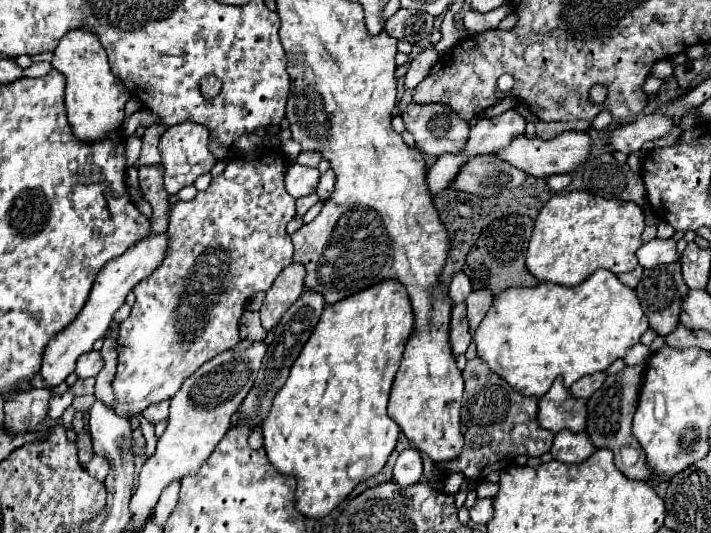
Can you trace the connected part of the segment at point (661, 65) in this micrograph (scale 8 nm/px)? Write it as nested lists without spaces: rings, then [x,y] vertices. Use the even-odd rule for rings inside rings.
[[[669,59],[664,61],[658,61],[654,67],[652,67],[652,75],[656,75],[660,79],[667,81],[673,77],[673,63]]]

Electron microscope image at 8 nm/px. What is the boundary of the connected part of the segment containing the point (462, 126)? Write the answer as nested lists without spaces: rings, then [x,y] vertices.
[[[410,103],[402,113],[406,131],[414,135],[416,147],[430,155],[440,157],[444,153],[458,153],[470,133],[466,121],[462,121],[450,107],[432,103]]]

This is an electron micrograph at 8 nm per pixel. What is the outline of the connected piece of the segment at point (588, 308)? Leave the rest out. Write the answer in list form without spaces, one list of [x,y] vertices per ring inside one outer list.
[[[598,269],[584,283],[576,287],[562,287],[554,283],[540,283],[534,289],[508,289],[494,299],[490,311],[482,319],[474,333],[478,355],[490,365],[494,373],[506,379],[518,393],[542,397],[556,377],[562,377],[564,387],[586,375],[606,371],[616,359],[624,359],[630,347],[640,343],[640,337],[648,329],[646,313],[634,289],[626,287],[612,271]]]

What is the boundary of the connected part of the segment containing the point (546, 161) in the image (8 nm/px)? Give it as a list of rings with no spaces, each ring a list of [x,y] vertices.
[[[566,131],[550,141],[542,141],[540,137],[534,139],[526,139],[524,135],[516,137],[506,149],[500,149],[496,155],[504,161],[508,161],[510,165],[536,175],[536,177],[550,177],[550,175],[558,175],[558,173],[572,173],[576,171],[580,165],[586,163],[586,159],[590,157],[592,151],[592,139],[588,133],[584,131]]]

